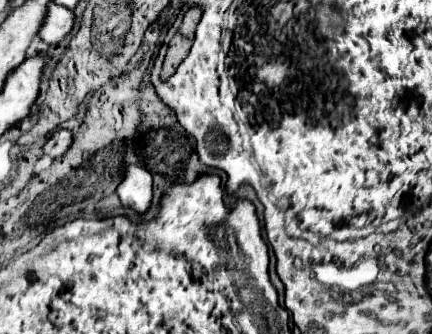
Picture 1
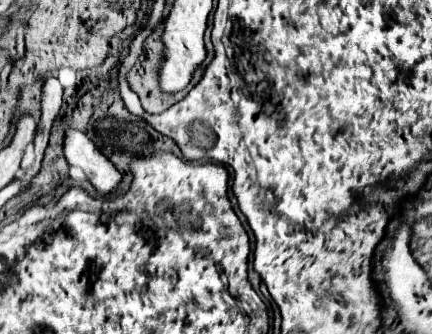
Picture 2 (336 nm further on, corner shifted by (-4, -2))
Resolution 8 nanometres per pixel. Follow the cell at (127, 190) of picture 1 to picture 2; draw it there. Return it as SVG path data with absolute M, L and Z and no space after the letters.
M72 128L64 130L64 156L68 164L82 168L90 184L100 194L116 192L120 172L112 166L112 162L106 160L104 154L98 152L96 144L84 132Z

